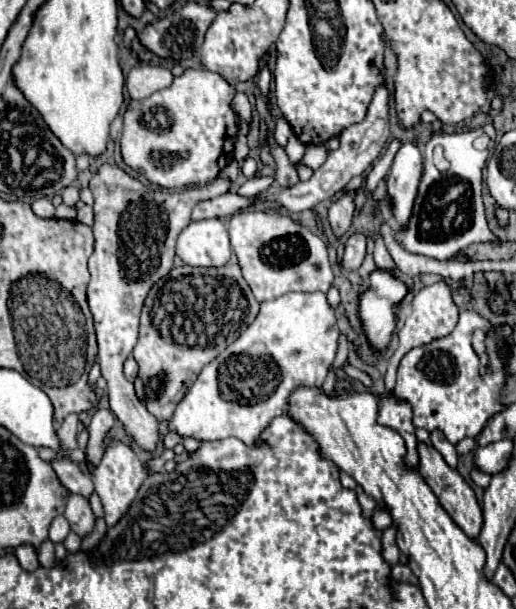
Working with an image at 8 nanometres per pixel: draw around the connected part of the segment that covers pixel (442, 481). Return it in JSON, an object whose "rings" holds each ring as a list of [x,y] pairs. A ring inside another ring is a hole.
{"rings":[[[418,443],[418,453],[422,457],[422,469],[420,475],[422,479],[430,485],[430,489],[434,491],[434,495],[440,499],[440,505],[446,509],[446,513],[452,517],[452,521],[470,537],[470,539],[478,539],[480,531],[482,531],[482,525],[484,525],[484,517],[482,517],[482,509],[476,501],[476,495],[472,491],[472,487],[460,477],[460,473],[456,469],[450,469],[446,465],[446,461],[442,461],[442,455],[434,449],[434,447],[428,447],[424,443]]]}

